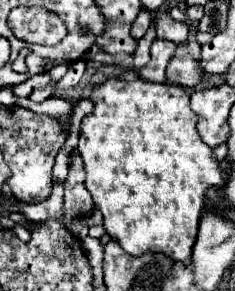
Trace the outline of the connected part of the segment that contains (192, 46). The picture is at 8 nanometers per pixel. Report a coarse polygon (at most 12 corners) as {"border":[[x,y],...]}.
{"border":[[192,21],[188,39],[176,45],[166,67],[170,83],[194,87],[198,69],[199,21]]}

